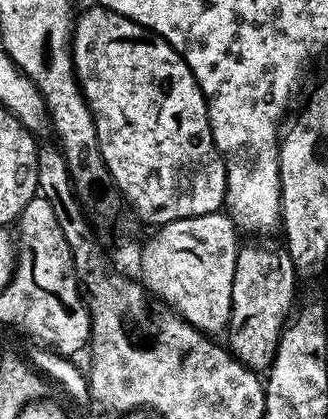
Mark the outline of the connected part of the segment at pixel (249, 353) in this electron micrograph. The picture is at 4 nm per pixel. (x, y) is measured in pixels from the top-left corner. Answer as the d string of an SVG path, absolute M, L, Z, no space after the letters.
M257 239L255 243L242 244L238 248L235 265L235 275L232 277L232 315L230 317L230 330L235 330L230 350L234 356L248 369L254 371L268 370L273 361L274 353L278 347L278 339L285 328L292 311L294 310L297 298L295 291L299 278L294 271L294 263L289 253L282 244L277 244L273 239Z

